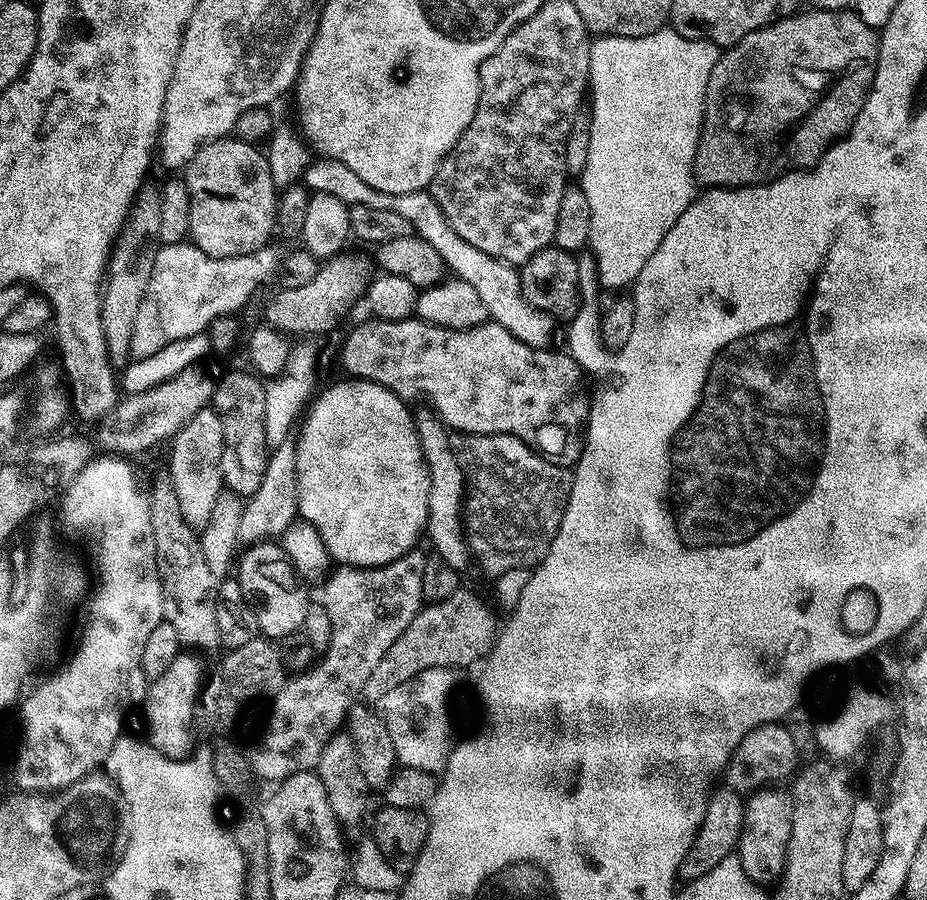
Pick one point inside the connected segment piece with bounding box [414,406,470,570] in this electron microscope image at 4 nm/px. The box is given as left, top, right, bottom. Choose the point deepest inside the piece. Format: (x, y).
(445, 527)

